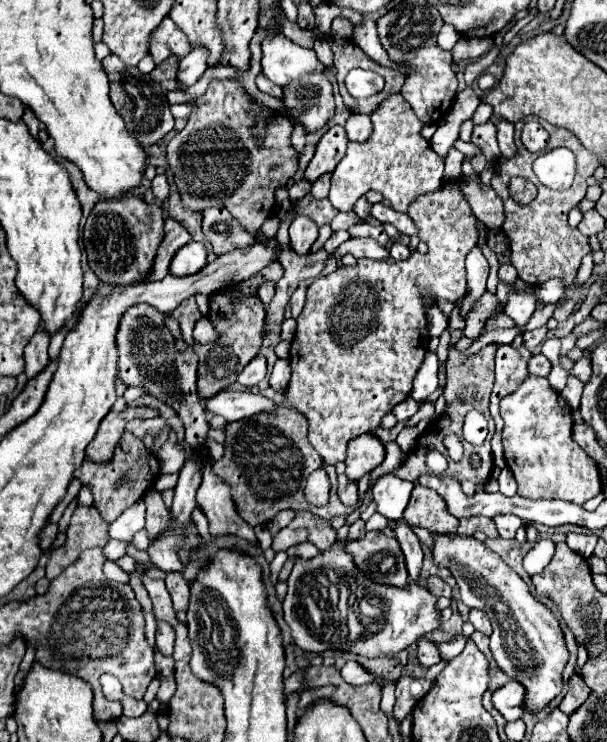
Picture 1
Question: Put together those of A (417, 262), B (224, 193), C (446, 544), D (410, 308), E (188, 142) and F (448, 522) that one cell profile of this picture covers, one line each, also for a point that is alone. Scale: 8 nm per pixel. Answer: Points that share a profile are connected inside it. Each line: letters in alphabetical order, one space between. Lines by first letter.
A D
B E
C
F

